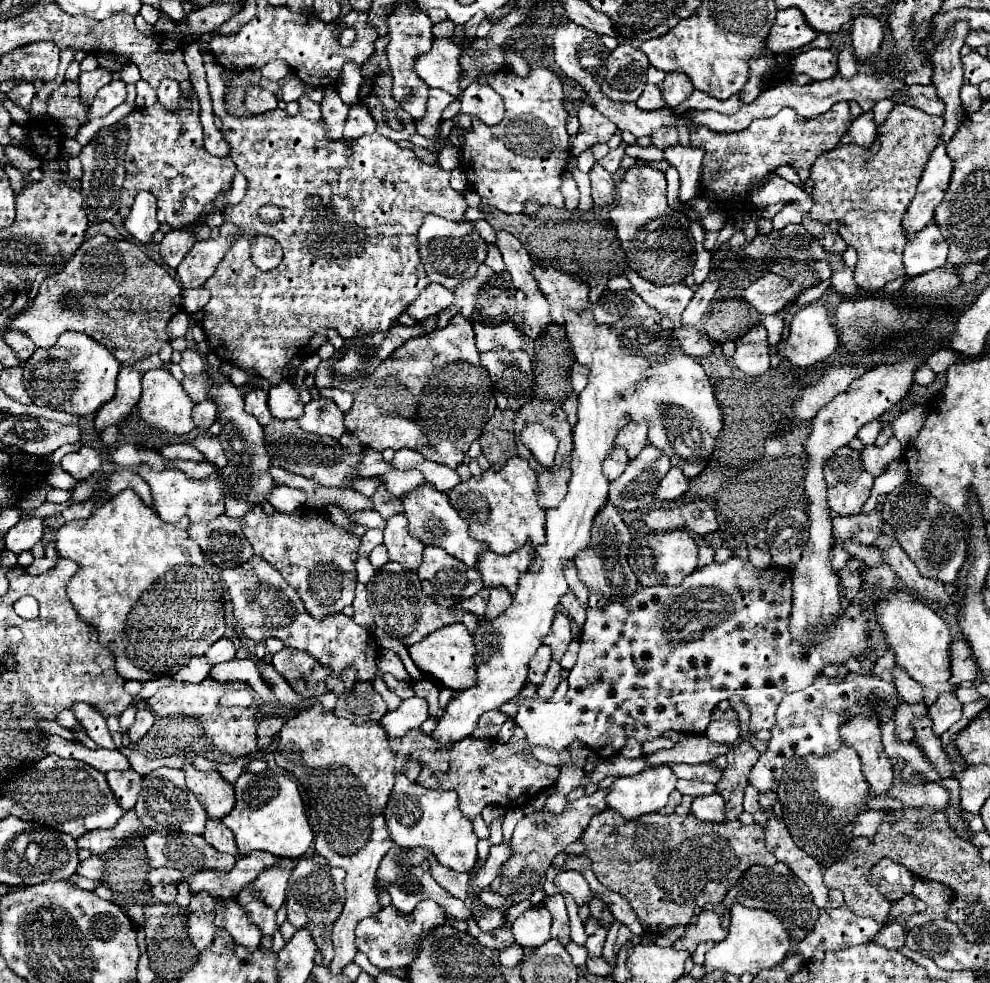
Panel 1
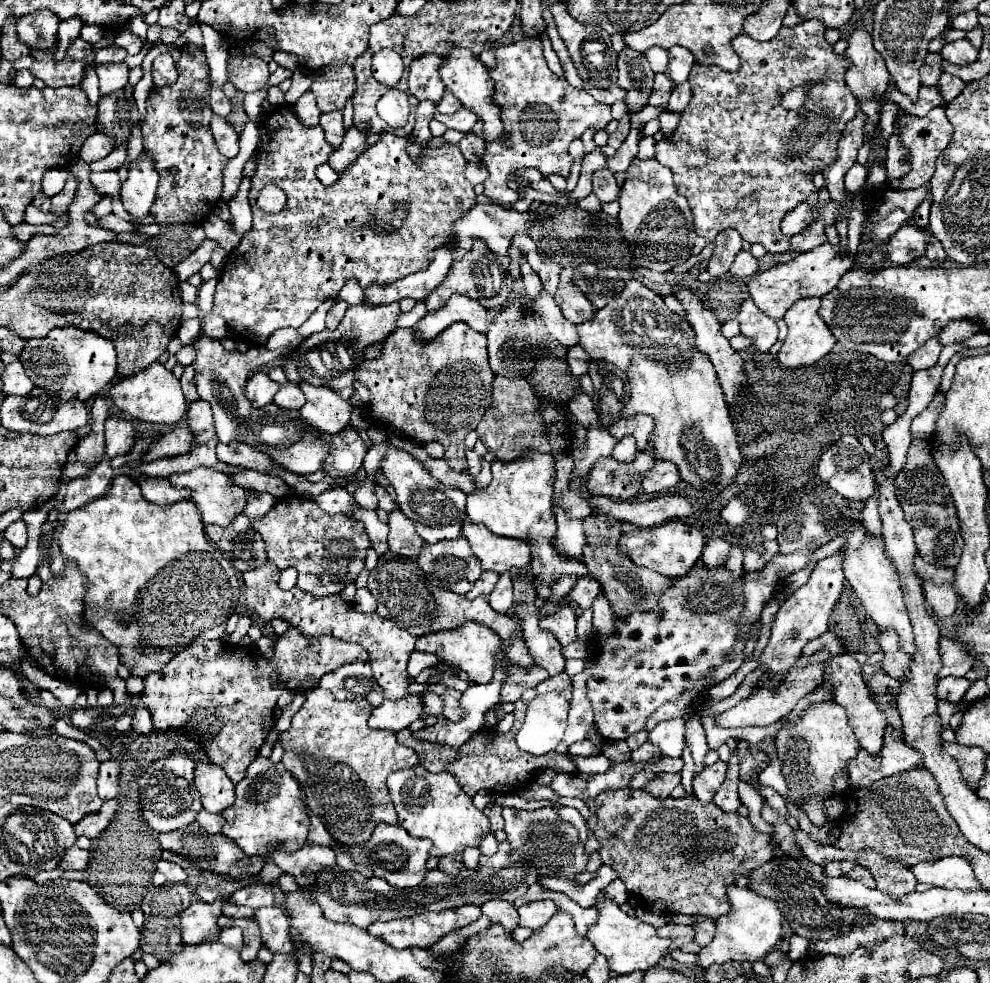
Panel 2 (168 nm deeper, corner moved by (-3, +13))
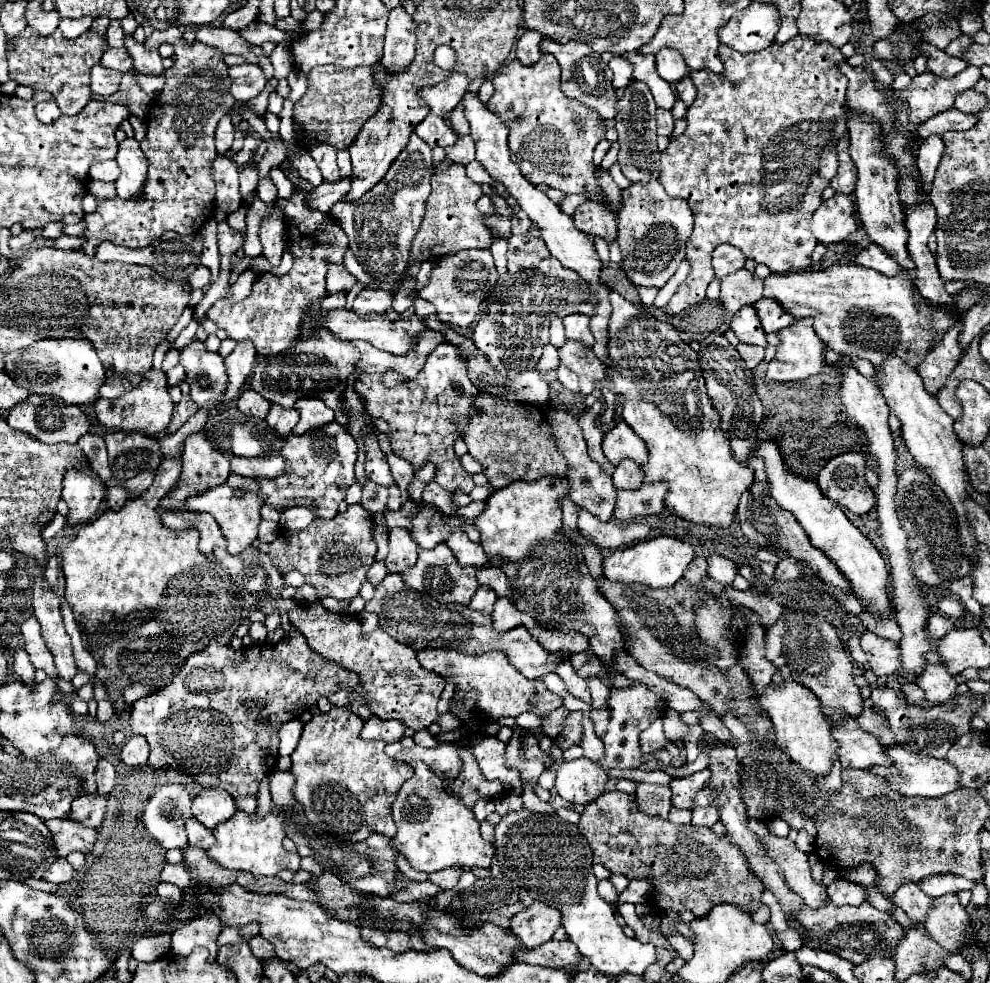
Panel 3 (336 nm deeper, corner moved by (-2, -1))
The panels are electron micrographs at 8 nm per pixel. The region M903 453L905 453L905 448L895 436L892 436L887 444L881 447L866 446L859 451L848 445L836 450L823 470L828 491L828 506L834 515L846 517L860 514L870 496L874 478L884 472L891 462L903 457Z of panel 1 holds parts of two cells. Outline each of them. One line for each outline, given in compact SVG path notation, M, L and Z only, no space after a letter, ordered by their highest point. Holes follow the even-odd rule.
M892 436L885 446L866 446L861 451L864 468L874 478L877 478L889 464L896 459L903 457L905 448L902 443Z
M844 446L828 459L824 466L828 491L828 506L834 515L860 514L866 505L874 477L864 468L861 451Z

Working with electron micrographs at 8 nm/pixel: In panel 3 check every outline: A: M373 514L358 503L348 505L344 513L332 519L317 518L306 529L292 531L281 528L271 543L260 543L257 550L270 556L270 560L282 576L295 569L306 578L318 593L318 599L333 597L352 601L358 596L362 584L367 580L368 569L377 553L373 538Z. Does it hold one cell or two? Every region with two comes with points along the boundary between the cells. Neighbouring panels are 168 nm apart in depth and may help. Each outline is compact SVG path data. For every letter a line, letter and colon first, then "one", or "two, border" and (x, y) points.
A: one

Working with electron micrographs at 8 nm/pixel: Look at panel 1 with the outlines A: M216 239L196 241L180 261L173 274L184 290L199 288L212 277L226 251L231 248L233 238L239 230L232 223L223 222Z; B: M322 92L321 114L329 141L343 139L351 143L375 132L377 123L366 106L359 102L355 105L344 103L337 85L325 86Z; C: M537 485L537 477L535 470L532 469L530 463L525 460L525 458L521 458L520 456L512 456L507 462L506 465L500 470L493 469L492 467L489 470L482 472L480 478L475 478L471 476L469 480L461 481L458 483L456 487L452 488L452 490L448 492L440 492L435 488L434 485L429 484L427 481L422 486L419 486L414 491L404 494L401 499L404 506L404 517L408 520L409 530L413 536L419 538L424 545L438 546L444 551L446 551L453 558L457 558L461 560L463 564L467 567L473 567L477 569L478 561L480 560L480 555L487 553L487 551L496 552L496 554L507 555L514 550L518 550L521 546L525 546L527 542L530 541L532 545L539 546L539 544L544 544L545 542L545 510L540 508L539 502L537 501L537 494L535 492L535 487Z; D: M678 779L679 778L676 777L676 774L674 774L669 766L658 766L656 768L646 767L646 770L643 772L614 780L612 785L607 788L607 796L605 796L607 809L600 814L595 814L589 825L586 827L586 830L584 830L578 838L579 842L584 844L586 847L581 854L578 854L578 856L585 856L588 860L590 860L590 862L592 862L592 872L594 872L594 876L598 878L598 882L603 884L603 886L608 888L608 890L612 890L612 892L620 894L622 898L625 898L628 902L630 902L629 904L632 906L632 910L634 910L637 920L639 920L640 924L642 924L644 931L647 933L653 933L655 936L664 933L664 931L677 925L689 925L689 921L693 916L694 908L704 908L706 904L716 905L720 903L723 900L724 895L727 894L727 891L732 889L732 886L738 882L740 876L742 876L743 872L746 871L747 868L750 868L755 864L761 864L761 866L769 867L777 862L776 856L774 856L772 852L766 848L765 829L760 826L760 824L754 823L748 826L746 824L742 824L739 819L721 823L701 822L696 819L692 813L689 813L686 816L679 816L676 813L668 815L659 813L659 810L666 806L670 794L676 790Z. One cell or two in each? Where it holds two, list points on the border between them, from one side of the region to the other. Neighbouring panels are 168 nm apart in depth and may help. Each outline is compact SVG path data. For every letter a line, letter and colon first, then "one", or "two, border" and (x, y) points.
A: one
B: two, border (353, 105), (345, 118), (342, 131), (343, 138)
C: two, border (446, 493), (453, 508), (467, 523), (468, 533), (473, 538), (483, 541), (489, 550)
D: two, border (607, 809), (615, 810), (626, 819), (635, 819), (646, 813), (658, 813)

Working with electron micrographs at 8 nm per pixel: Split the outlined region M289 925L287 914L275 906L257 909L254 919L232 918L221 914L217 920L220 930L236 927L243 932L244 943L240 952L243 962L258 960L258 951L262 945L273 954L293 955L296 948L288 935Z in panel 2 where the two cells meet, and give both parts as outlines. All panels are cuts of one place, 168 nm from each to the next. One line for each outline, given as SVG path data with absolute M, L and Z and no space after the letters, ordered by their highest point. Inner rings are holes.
M267 906L255 911L254 921L259 924L263 946L273 954L282 953L291 956L296 948L291 942L289 918L281 908Z
M221 914L217 920L217 926L220 930L236 927L243 932L243 946L240 957L243 962L255 962L258 960L258 951L263 945L259 924L250 918L232 918Z

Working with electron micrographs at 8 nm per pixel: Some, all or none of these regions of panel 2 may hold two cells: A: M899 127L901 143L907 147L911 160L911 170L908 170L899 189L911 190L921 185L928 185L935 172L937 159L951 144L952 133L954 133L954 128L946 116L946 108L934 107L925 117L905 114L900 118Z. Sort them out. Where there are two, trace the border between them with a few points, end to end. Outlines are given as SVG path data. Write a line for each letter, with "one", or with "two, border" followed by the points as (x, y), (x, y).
A: one

